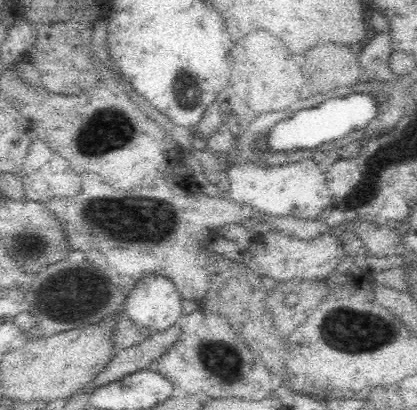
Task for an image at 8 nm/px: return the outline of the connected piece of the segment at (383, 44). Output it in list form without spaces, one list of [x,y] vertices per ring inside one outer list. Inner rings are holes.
[[[384,32],[382,35],[376,35],[364,47],[364,51],[359,53],[361,67],[370,79],[378,79],[378,81],[396,81],[398,79],[388,66],[388,59],[390,59],[393,49],[390,34]]]

